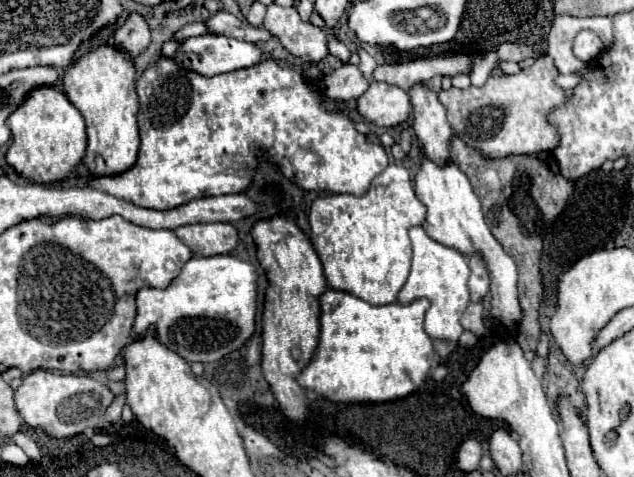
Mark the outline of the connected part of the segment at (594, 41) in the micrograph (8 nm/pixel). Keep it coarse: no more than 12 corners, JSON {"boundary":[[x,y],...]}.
{"boundary":[[590,30],[574,38],[574,54],[582,62],[604,50],[602,40]]}

